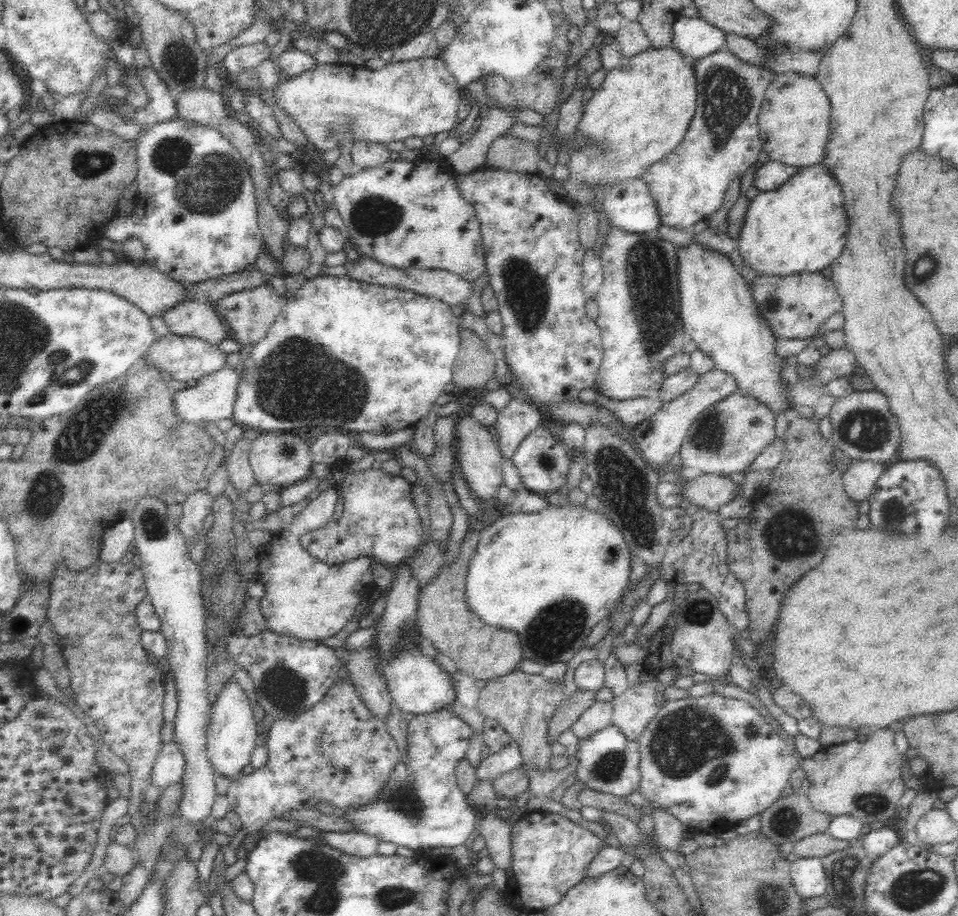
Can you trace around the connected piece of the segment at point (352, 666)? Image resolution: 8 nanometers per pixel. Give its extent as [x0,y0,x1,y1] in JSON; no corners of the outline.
[342,649,393,722]

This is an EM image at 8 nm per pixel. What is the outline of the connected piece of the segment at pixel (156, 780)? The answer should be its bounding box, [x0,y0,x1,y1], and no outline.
[151,742,185,791]

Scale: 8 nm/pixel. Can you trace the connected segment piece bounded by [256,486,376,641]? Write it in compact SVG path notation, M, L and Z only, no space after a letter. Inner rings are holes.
M336 487L321 492L315 500L294 516L290 525L280 531L280 540L271 540L257 553L256 579L263 584L264 596L258 600L266 629L300 640L323 641L338 634L352 621L357 606L376 586L370 565L373 559L360 557L339 565L328 565L314 558L302 545L302 536L324 528L331 522L338 495Z

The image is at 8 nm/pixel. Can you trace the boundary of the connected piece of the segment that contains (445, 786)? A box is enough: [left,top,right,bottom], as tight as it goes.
[338,709,478,850]

